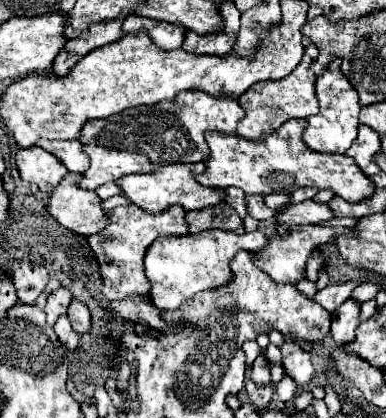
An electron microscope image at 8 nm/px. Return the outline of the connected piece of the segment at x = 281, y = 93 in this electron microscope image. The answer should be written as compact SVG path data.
M309 45L305 47L305 55L299 63L299 67L285 79L279 81L263 81L263 83L255 83L251 89L247 89L237 101L239 105L247 111L245 119L239 123L237 127L237 135L249 139L249 141L257 141L265 135L269 135L271 131L275 131L281 123L285 123L287 119L307 119L315 113L319 113L319 101L315 99L315 73L311 71L311 65L317 61L317 47Z

